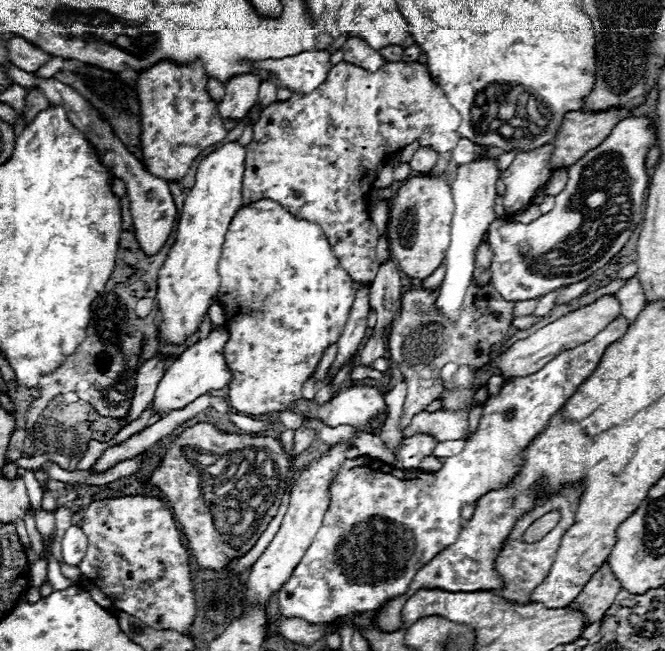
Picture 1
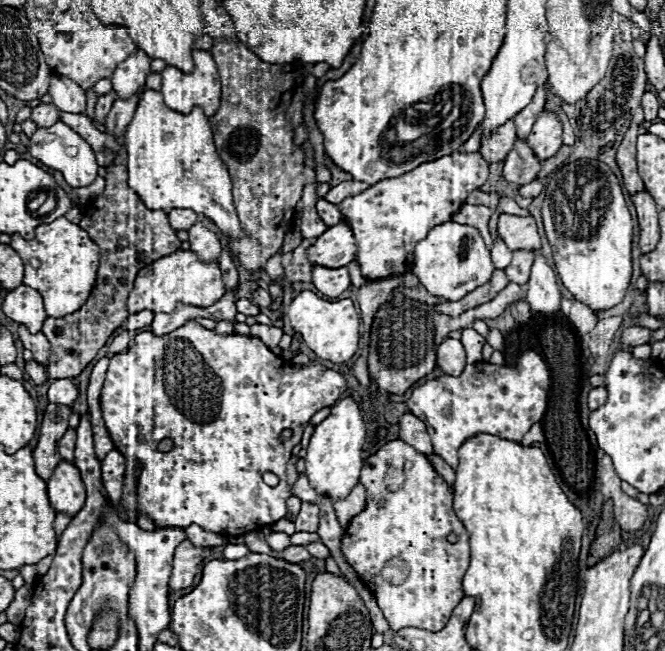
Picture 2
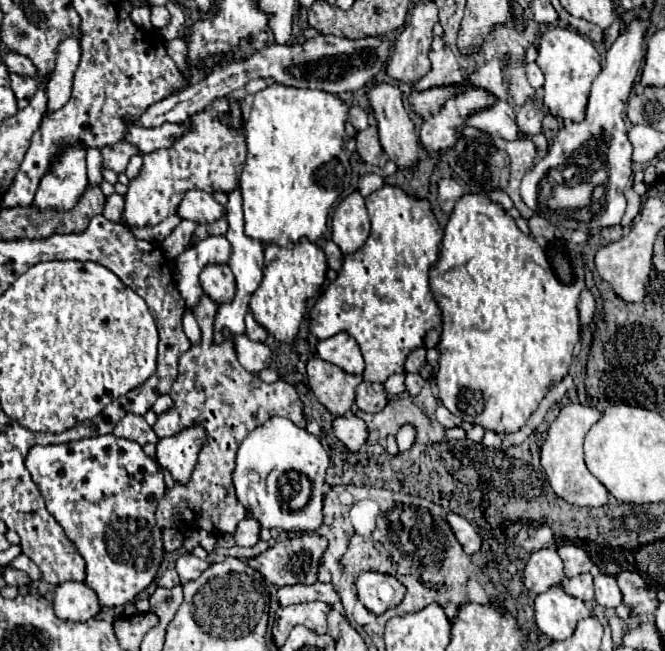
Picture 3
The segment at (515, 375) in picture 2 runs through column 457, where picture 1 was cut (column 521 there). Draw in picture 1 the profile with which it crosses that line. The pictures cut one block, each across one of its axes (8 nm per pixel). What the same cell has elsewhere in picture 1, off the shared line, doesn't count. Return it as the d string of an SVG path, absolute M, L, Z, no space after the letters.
M620 316L612 320L590 342L560 352L536 374L506 380L500 394L484 404L484 414L480 418L478 430L466 438L464 450L456 456L446 458L442 468L434 474L426 474L422 470L398 470L368 456L358 456L344 462L336 482L330 488L330 506L324 514L320 530L316 532L302 560L278 592L280 612L284 616L304 618L306 622L332 622L340 616L348 616L354 612L378 610L396 596L402 596L410 588L414 574L424 564L428 564L438 552L456 542L464 526L464 520L460 516L462 506L476 502L490 490L498 490L500 486L506 486L512 480L512 476L524 464L522 452L540 432L544 432L550 418L564 408L564 404L578 390L578 386L586 378L590 378L590 374L600 364L606 348L618 342L624 334L626 320L624 316Z

